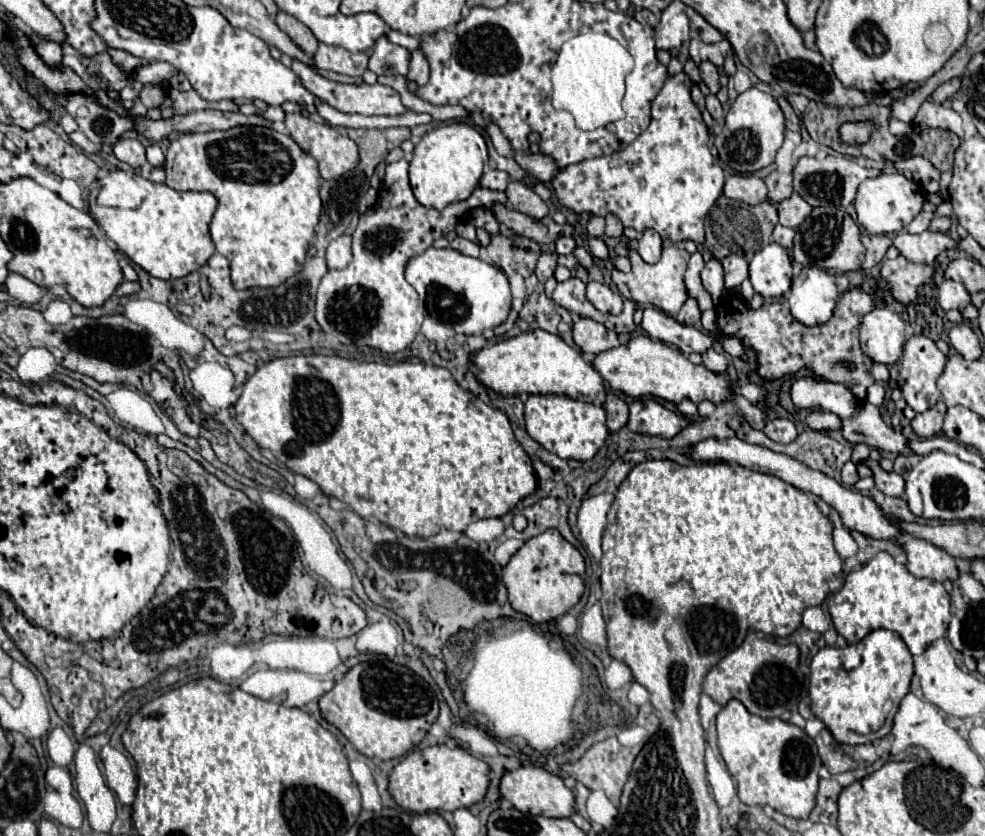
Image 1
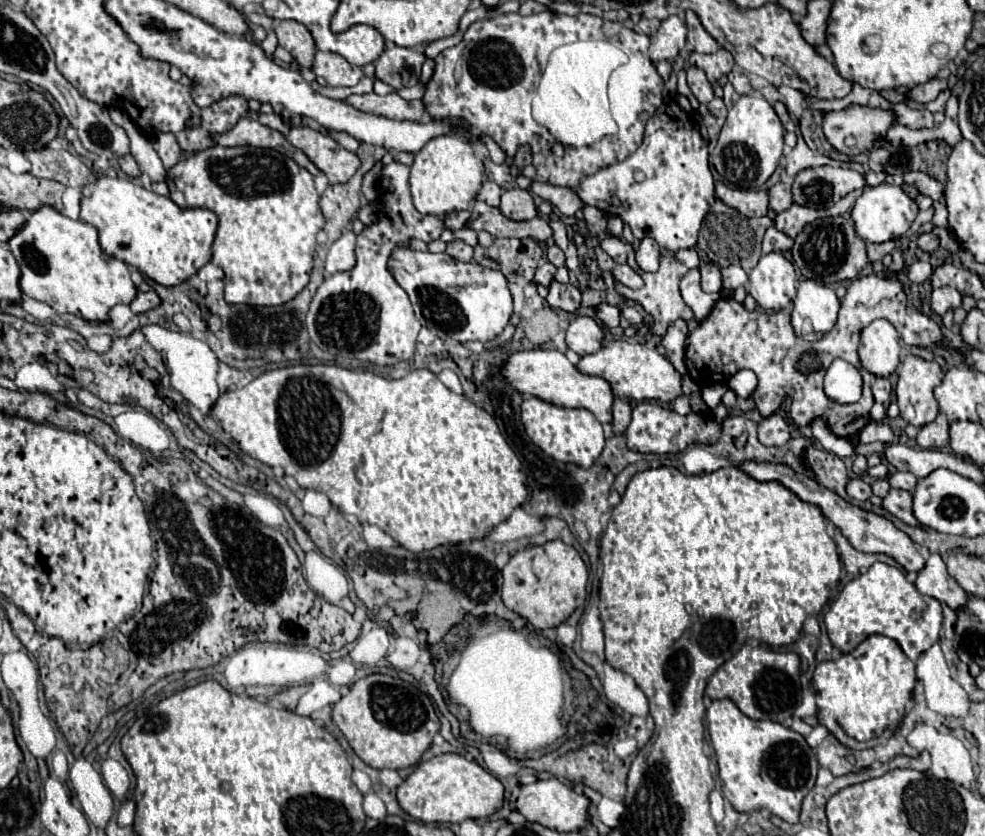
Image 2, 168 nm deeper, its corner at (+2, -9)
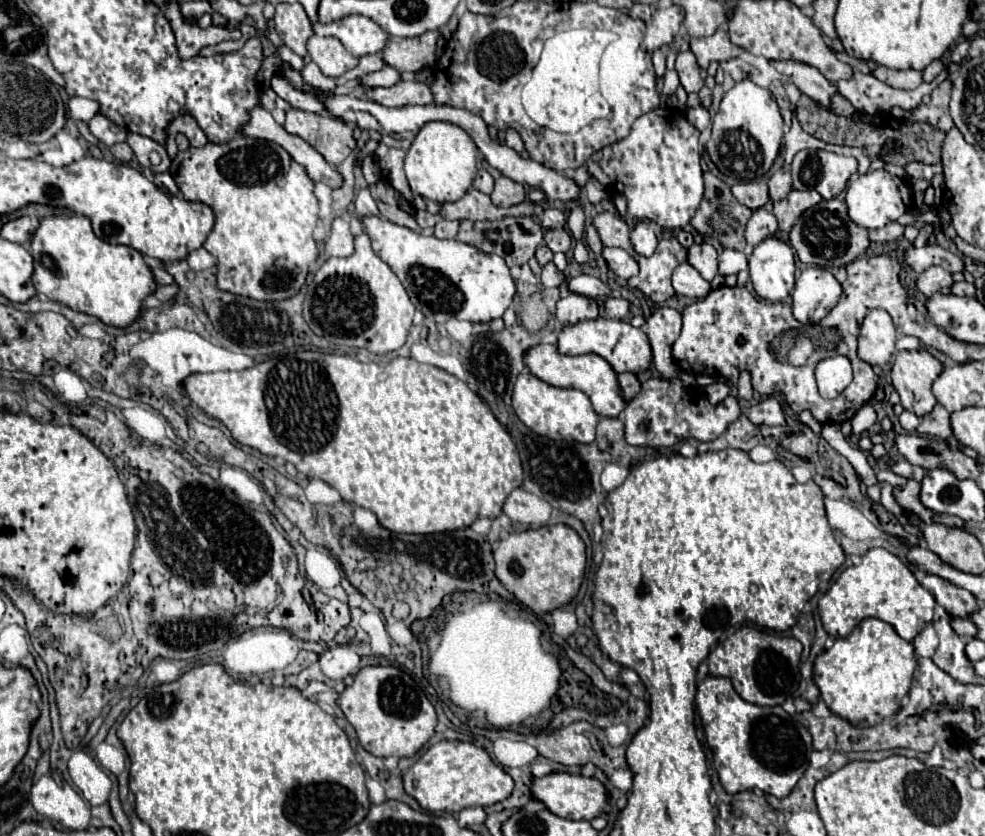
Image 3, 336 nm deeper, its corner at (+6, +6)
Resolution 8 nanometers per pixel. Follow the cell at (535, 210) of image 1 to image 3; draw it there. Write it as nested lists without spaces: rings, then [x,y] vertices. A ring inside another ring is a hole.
[[[500,176],[496,180],[496,186],[494,186],[494,196],[492,196],[492,202],[496,206],[514,206],[514,204],[520,204],[524,202],[526,198],[526,190],[522,184],[506,178],[506,176]]]

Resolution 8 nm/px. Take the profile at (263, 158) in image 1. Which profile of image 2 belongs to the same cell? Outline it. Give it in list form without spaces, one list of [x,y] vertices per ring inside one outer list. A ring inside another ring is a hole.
[[[210,147],[180,161],[168,171],[166,183],[170,187],[170,199],[182,209],[204,207],[218,215],[218,233],[212,245],[212,263],[218,265],[226,277],[224,299],[226,303],[246,305],[282,305],[294,299],[310,281],[316,233],[324,227],[324,215],[320,211],[320,197],[314,187],[314,179],[306,169],[300,169],[292,159],[272,149],[258,147]]]

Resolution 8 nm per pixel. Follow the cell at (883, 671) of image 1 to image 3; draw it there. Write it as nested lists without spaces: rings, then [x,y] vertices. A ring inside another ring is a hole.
[[[866,618],[850,636],[838,638],[830,650],[816,656],[814,682],[830,712],[858,728],[868,728],[898,712],[900,700],[910,690],[914,670],[914,646],[902,640],[890,624],[878,618]]]

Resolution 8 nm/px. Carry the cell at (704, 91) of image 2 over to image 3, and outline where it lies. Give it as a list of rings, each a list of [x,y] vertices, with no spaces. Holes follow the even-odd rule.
[[[690,50],[678,54],[676,72],[678,72],[680,82],[686,88],[686,92],[700,92],[700,88],[704,86],[704,80],[700,76],[700,66],[696,62],[696,56]]]

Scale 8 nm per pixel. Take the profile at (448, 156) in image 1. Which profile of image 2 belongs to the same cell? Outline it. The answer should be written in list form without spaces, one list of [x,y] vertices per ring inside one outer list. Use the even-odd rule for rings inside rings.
[[[440,135],[430,139],[414,157],[414,165],[410,167],[410,189],[412,189],[412,197],[414,197],[414,207],[420,213],[426,215],[436,215],[442,217],[446,213],[452,211],[460,211],[460,209],[468,209],[470,201],[476,197],[476,193],[482,187],[482,175],[484,175],[484,165],[482,161],[474,155],[472,151],[472,143],[456,137],[456,135]]]

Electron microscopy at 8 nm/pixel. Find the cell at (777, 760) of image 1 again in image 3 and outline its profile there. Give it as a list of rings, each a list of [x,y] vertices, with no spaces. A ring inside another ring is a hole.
[[[708,676],[698,684],[696,710],[702,718],[706,740],[714,754],[720,784],[728,794],[734,796],[738,792],[758,788],[764,794],[786,798],[804,776],[810,764],[812,738],[806,726],[786,714],[782,706],[750,704],[734,692],[730,678]]]

